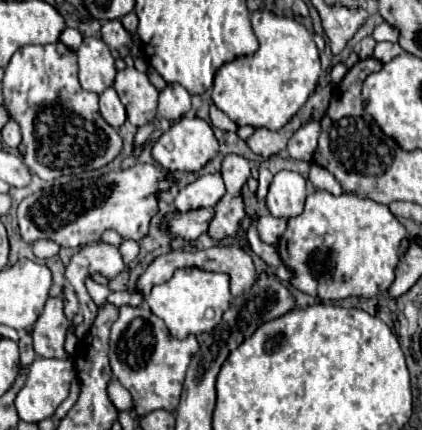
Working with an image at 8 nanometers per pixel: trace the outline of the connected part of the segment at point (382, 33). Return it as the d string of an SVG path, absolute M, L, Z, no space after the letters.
M382 23L374 29L372 37L374 37L374 41L392 41L394 43L398 39L398 31L394 27L390 27L388 23Z

